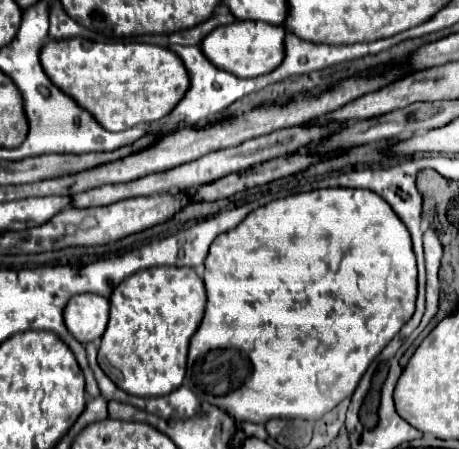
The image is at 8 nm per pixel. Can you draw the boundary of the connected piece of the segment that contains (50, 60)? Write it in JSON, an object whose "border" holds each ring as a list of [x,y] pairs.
{"border":[[[84,37],[48,41],[40,51],[40,63],[48,79],[86,109],[106,131],[126,131],[140,123],[160,121],[176,107],[190,85],[190,77],[176,53],[166,47],[144,43],[90,43]]]}

